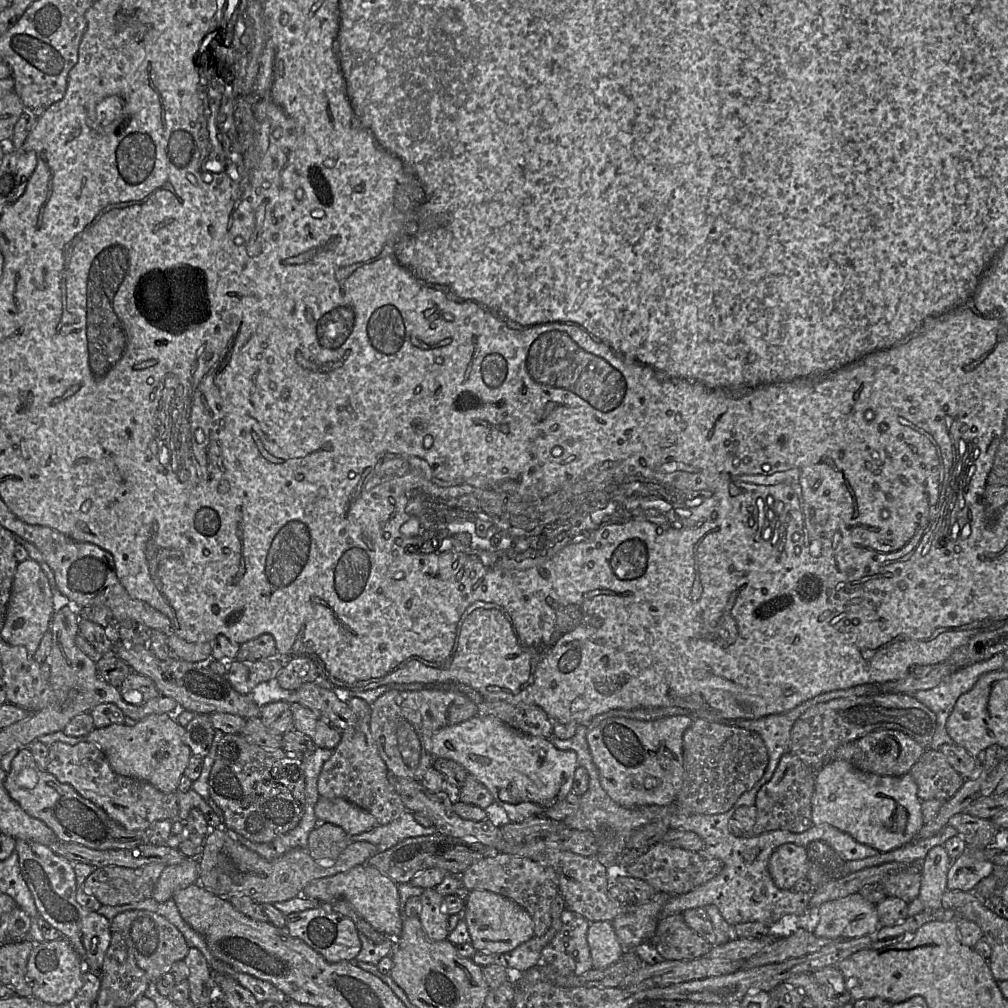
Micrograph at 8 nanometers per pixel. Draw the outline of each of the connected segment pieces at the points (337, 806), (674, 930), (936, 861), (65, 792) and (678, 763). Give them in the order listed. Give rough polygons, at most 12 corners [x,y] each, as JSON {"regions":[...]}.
{"regions":[[[319,796],[318,823],[349,835],[378,826],[372,814],[342,798]],[[681,913],[659,921],[650,941],[667,961],[707,956],[712,946]],[[944,846],[922,861],[919,898],[941,908],[952,860]],[[18,750],[4,787],[59,840],[96,850],[144,844]],[[691,714],[613,717],[587,742],[608,796],[673,803]]]}

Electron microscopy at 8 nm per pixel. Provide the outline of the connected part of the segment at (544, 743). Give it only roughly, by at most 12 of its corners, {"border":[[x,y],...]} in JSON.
{"border":[[476,715],[438,730],[513,823],[572,791],[576,752]]}

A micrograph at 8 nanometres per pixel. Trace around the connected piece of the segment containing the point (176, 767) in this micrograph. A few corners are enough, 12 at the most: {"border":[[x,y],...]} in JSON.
{"border":[[173,714],[84,737],[117,774],[177,791],[191,756]]}

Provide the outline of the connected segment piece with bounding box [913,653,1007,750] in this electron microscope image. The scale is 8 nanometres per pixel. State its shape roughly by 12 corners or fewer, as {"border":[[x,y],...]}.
{"border":[[1007,656],[957,670],[913,694],[936,715],[930,749],[953,743],[946,724],[956,701],[983,674],[1003,669]]}

